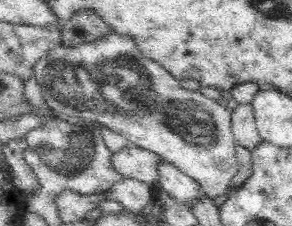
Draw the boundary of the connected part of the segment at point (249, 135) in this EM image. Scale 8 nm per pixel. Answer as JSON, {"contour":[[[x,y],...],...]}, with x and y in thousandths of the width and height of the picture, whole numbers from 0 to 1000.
{"contour":[[[863,451],[818,456],[798,482],[788,482],[791,575],[801,615],[822,628],[829,646],[866,664],[897,619],[873,549],[873,500]]]}

